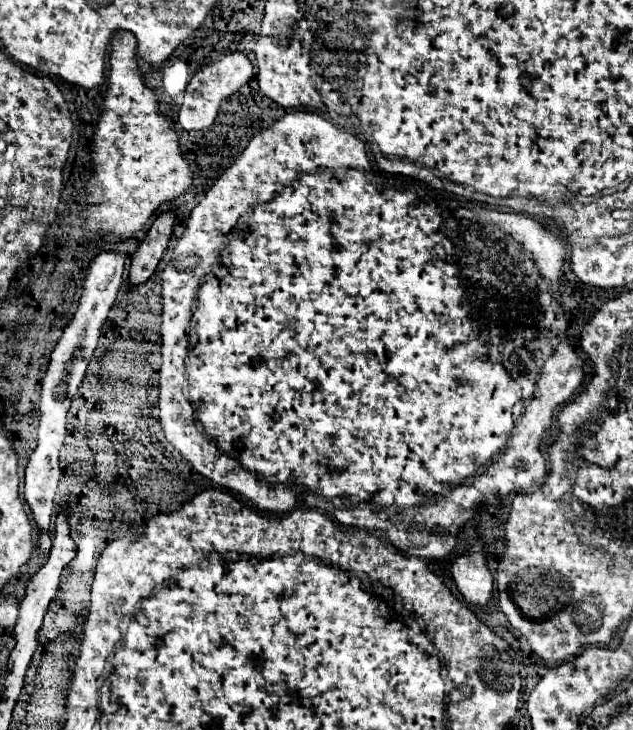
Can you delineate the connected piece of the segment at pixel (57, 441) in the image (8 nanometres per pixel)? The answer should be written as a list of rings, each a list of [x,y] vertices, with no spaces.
[[[100,253],[88,271],[84,291],[78,303],[78,311],[74,313],[72,321],[66,325],[58,345],[52,351],[48,371],[42,379],[42,403],[40,403],[40,427],[38,427],[38,447],[30,455],[30,461],[26,465],[26,481],[24,481],[24,495],[30,505],[30,511],[34,515],[36,525],[40,527],[40,541],[38,541],[38,551],[48,553],[52,537],[50,537],[50,517],[54,511],[54,495],[56,487],[62,475],[62,469],[58,465],[58,451],[64,443],[66,435],[66,413],[70,409],[70,401],[74,393],[78,391],[86,367],[92,359],[92,353],[98,345],[100,339],[100,329],[106,323],[108,311],[112,309],[116,301],[116,293],[122,283],[122,271],[124,271],[124,257],[120,253]]]

